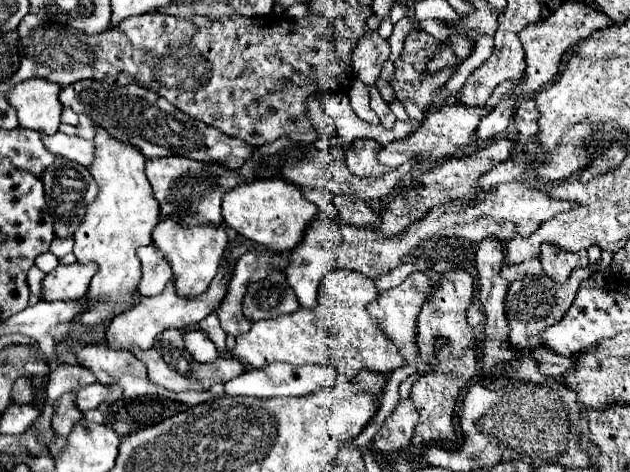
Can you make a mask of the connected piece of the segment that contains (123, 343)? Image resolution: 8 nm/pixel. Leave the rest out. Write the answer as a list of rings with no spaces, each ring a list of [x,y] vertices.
[[[224,263],[220,267],[220,273],[216,275],[216,279],[210,283],[208,291],[204,295],[194,297],[194,299],[180,299],[174,291],[174,283],[170,281],[164,289],[164,293],[160,293],[156,297],[140,297],[140,303],[136,303],[128,311],[116,315],[106,329],[106,345],[112,349],[122,349],[122,351],[132,351],[134,347],[150,349],[152,343],[156,341],[156,337],[160,335],[160,331],[164,331],[168,327],[186,329],[198,321],[202,321],[206,315],[210,315],[220,305],[220,301],[224,299],[226,287],[228,287],[228,277],[226,277]]]

